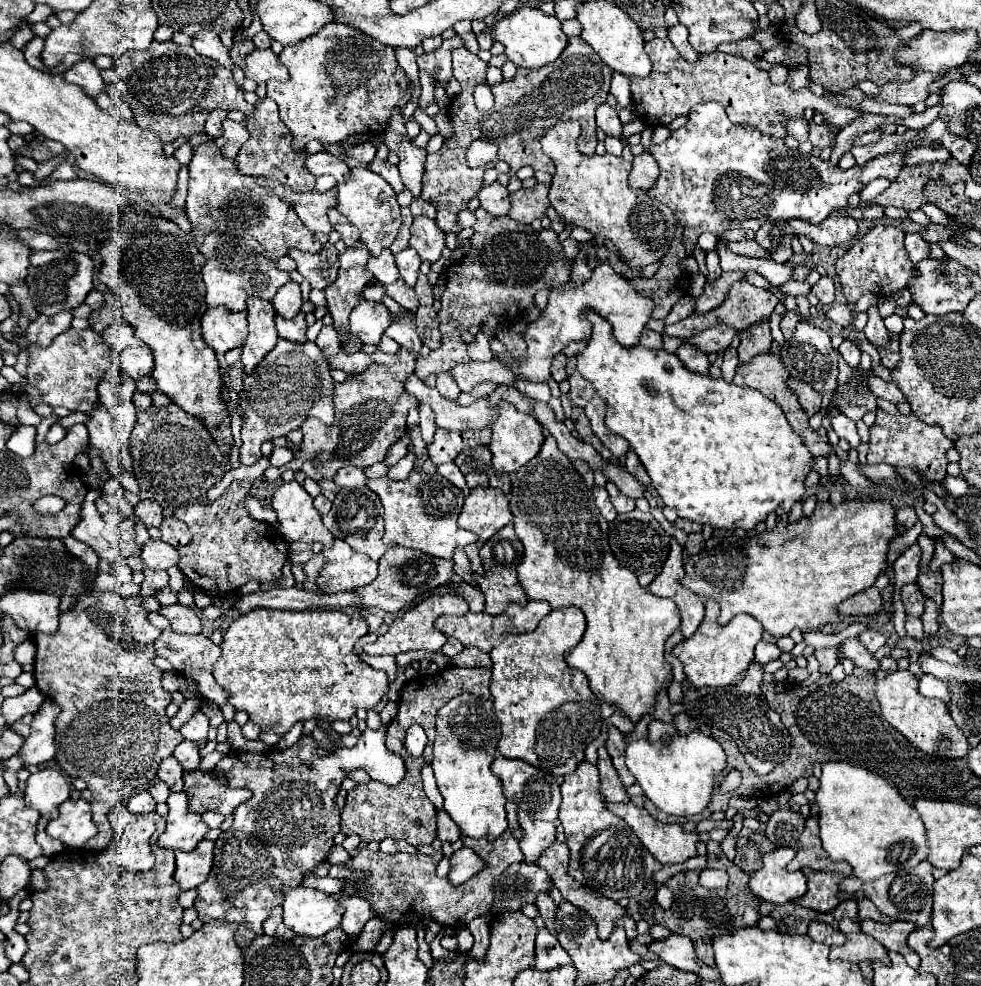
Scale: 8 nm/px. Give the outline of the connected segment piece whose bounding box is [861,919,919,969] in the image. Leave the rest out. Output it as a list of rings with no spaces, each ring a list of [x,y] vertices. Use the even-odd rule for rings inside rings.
[[[863,919],[861,929],[863,929],[863,933],[867,933],[867,935],[875,937],[879,943],[883,943],[887,951],[901,953],[913,969],[919,967],[919,955],[907,945],[907,935],[917,929],[915,923],[903,923],[903,921],[879,923],[873,919]]]

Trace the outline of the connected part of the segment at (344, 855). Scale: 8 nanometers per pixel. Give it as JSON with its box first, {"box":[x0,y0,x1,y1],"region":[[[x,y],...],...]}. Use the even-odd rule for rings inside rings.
{"box":[327,845,351,865],"region":[[[334,845],[327,857],[327,862],[330,865],[339,865],[347,862],[351,856],[341,845]]]}

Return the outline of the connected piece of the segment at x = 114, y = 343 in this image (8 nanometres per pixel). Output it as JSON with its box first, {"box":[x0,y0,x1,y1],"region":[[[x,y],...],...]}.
{"box":[103,321,144,353],"region":[[[115,321],[103,331],[103,343],[109,345],[113,353],[119,353],[127,347],[137,347],[144,345],[133,333],[133,327],[127,321]]]}

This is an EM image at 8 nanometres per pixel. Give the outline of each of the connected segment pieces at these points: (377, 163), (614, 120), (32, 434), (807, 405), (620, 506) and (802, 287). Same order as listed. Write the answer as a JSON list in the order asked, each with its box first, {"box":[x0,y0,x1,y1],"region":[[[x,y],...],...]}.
[{"box":[369,159,403,195],"region":[[[373,159],[373,161],[371,161],[371,165],[369,165],[369,169],[371,169],[373,173],[381,175],[381,177],[383,177],[391,187],[393,187],[393,191],[395,191],[397,195],[403,191],[403,183],[401,183],[401,179],[399,179],[399,171],[397,171],[397,167],[395,167],[395,165],[391,165],[389,161]]]},{"box":[597,103,623,137],"region":[[[603,103],[597,109],[597,127],[603,129],[605,135],[609,135],[609,137],[621,137],[621,133],[623,133],[623,125],[617,117],[617,111],[607,103]]]},{"box":[7,425,37,457],"region":[[[21,425],[17,429],[17,433],[7,441],[7,447],[9,447],[9,451],[13,451],[19,457],[31,457],[35,453],[35,437],[37,437],[35,427]]]},{"box":[789,379,821,417],"region":[[[791,379],[791,381],[789,381],[789,387],[797,393],[797,397],[799,397],[801,405],[803,405],[803,409],[807,411],[807,415],[809,415],[809,417],[811,417],[811,415],[815,415],[815,413],[819,411],[821,395],[819,395],[819,393],[815,393],[815,389],[811,389],[807,383],[803,383],[803,381],[795,381],[795,379]]]},{"box":[607,483,635,513],"region":[[[607,483],[607,493],[609,493],[609,499],[613,503],[613,507],[617,509],[617,513],[629,513],[635,509],[635,499],[629,499],[627,495],[623,495],[613,483]]]},{"box":[781,281,809,297],"region":[[[787,281],[787,283],[781,287],[781,291],[783,291],[785,295],[793,295],[793,297],[797,297],[797,295],[807,295],[807,293],[809,293],[809,285],[807,285],[807,283],[799,283],[799,281]]]}]

